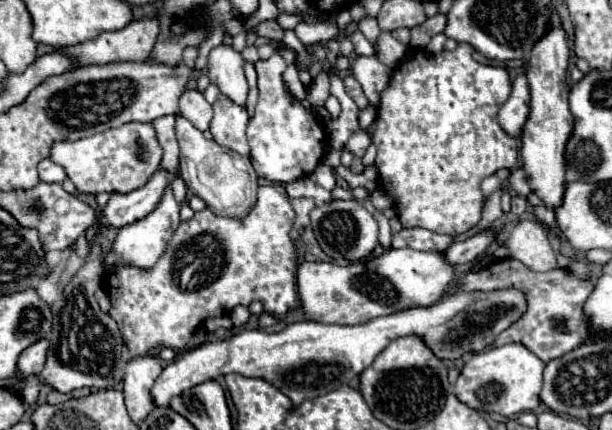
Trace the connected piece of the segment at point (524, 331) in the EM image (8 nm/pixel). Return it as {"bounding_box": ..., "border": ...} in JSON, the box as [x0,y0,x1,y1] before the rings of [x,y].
{"bounding_box":[462,259,594,363],"border":[[[500,259],[486,269],[466,273],[462,291],[496,291],[496,289],[516,289],[526,295],[526,311],[520,315],[516,323],[512,323],[506,331],[502,331],[490,347],[500,347],[506,343],[522,343],[528,347],[538,359],[548,363],[550,359],[562,357],[564,353],[584,345],[590,339],[590,325],[586,313],[582,311],[590,291],[594,291],[594,283],[590,279],[580,279],[572,275],[568,269],[554,269],[546,273],[530,271],[524,263],[516,259]]]}

